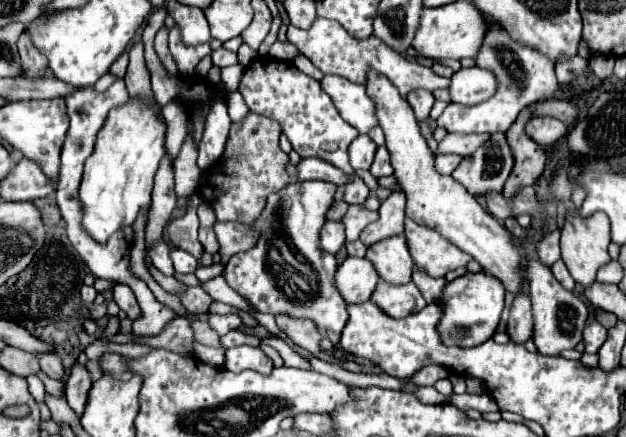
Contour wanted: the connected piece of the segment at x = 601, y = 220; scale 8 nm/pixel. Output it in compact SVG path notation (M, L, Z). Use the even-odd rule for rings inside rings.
M568 213L566 225L562 227L562 241L560 241L562 261L566 263L572 279L582 289L590 287L596 281L596 271L610 261L608 245L610 245L610 223L608 223L608 217L606 215L594 213L592 217L582 219L582 217L576 217L576 215L570 215Z

